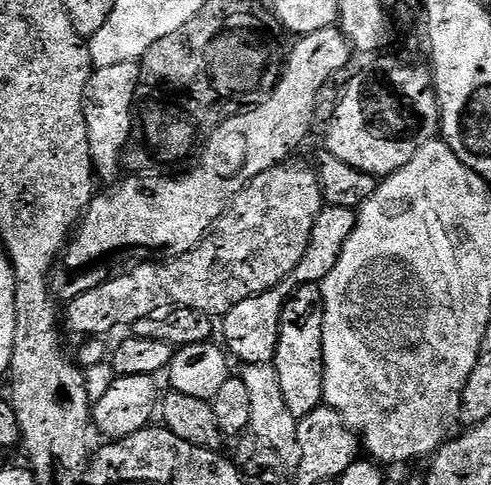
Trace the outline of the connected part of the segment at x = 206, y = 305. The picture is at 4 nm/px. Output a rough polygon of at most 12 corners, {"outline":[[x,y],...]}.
{"outline":[[273,166],[202,242],[64,310],[106,336],[167,308],[225,316],[304,260],[317,173]]}

